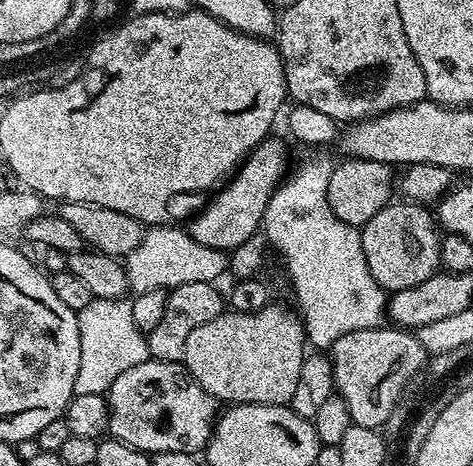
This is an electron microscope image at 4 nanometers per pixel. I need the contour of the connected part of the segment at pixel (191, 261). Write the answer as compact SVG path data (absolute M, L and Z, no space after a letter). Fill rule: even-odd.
M157 225L146 230L139 246L127 256L129 282L134 292L172 289L191 281L213 283L228 270L228 256L224 252L199 245L188 230L180 231L177 227L169 226Z

